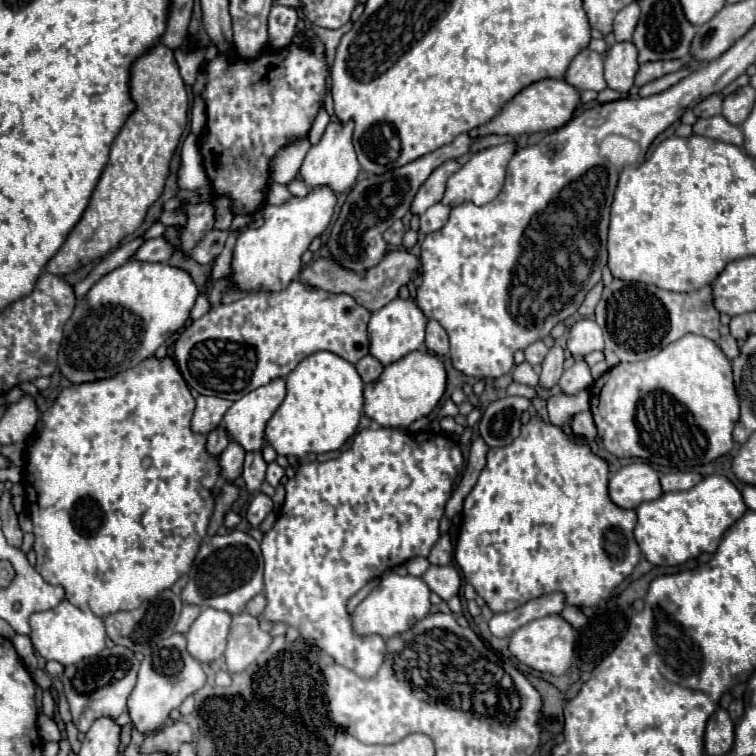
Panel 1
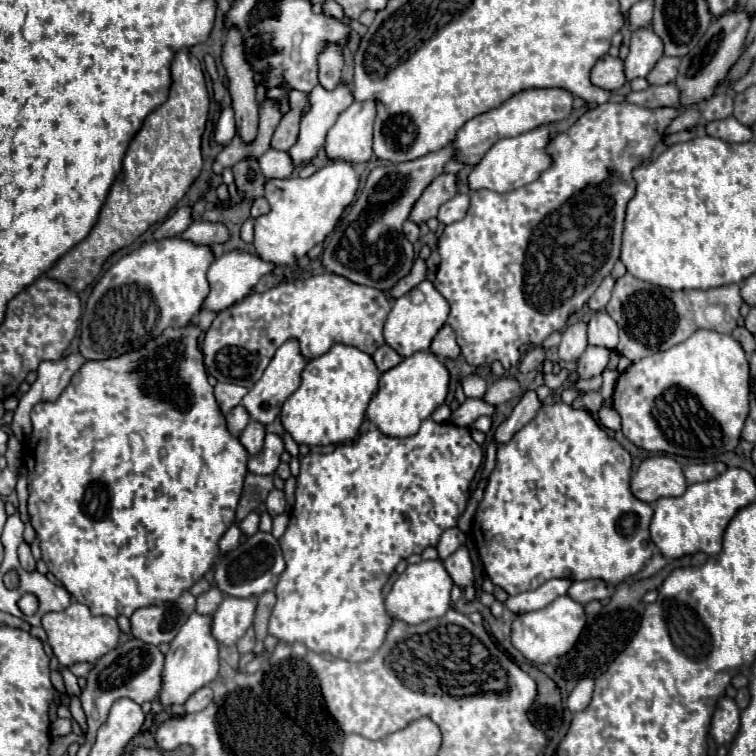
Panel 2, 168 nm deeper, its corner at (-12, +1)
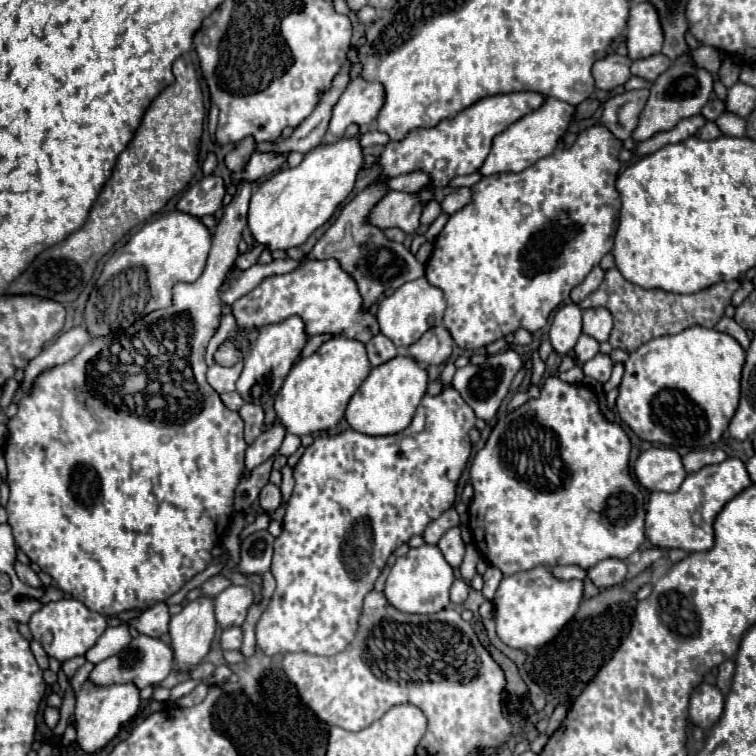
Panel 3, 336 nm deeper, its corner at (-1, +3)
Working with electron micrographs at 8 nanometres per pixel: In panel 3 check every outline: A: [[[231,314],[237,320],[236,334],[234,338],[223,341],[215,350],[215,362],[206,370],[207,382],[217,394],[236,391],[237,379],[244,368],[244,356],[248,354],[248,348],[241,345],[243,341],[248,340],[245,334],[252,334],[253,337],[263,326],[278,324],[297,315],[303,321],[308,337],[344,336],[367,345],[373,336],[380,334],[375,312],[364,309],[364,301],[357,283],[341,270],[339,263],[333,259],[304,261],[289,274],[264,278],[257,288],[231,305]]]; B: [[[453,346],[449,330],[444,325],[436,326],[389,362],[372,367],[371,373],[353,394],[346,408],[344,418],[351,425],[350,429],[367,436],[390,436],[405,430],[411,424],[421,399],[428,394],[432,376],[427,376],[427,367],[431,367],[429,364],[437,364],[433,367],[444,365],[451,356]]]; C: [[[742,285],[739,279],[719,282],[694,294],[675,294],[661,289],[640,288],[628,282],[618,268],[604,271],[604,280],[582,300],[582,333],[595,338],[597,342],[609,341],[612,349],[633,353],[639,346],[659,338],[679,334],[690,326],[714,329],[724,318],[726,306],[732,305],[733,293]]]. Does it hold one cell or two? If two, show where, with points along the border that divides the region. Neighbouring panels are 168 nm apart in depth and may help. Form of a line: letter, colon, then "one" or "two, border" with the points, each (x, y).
A: two, border (242, 362), (240, 361), (232, 366), (221, 366), (214, 363)
B: two, border (404, 351), (419, 364), (427, 366)
C: two, border (582, 310), (589, 307), (604, 307), (609, 312), (613, 324), (607, 338), (608, 340)

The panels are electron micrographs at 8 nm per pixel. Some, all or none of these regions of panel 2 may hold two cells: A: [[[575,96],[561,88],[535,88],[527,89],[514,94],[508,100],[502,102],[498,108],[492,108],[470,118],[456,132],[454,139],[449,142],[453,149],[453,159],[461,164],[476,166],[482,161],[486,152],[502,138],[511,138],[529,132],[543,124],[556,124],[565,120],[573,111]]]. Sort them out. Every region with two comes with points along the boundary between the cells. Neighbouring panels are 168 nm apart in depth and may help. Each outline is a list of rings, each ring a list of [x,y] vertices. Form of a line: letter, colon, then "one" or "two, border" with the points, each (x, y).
A: one

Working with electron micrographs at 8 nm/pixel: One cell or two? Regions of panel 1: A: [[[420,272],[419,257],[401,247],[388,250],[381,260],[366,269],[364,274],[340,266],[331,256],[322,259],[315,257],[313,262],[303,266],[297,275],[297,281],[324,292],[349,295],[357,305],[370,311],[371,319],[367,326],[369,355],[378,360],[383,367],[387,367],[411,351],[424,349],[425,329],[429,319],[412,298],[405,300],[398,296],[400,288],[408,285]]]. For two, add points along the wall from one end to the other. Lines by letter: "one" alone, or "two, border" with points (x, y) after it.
A: two, border (398, 297), (390, 300), (371, 314)

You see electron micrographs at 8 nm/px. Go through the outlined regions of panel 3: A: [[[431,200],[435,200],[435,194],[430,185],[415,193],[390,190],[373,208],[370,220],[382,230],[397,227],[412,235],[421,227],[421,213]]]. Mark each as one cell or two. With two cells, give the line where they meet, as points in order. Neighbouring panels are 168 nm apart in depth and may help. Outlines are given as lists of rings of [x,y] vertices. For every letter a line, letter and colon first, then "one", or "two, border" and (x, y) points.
A: one

